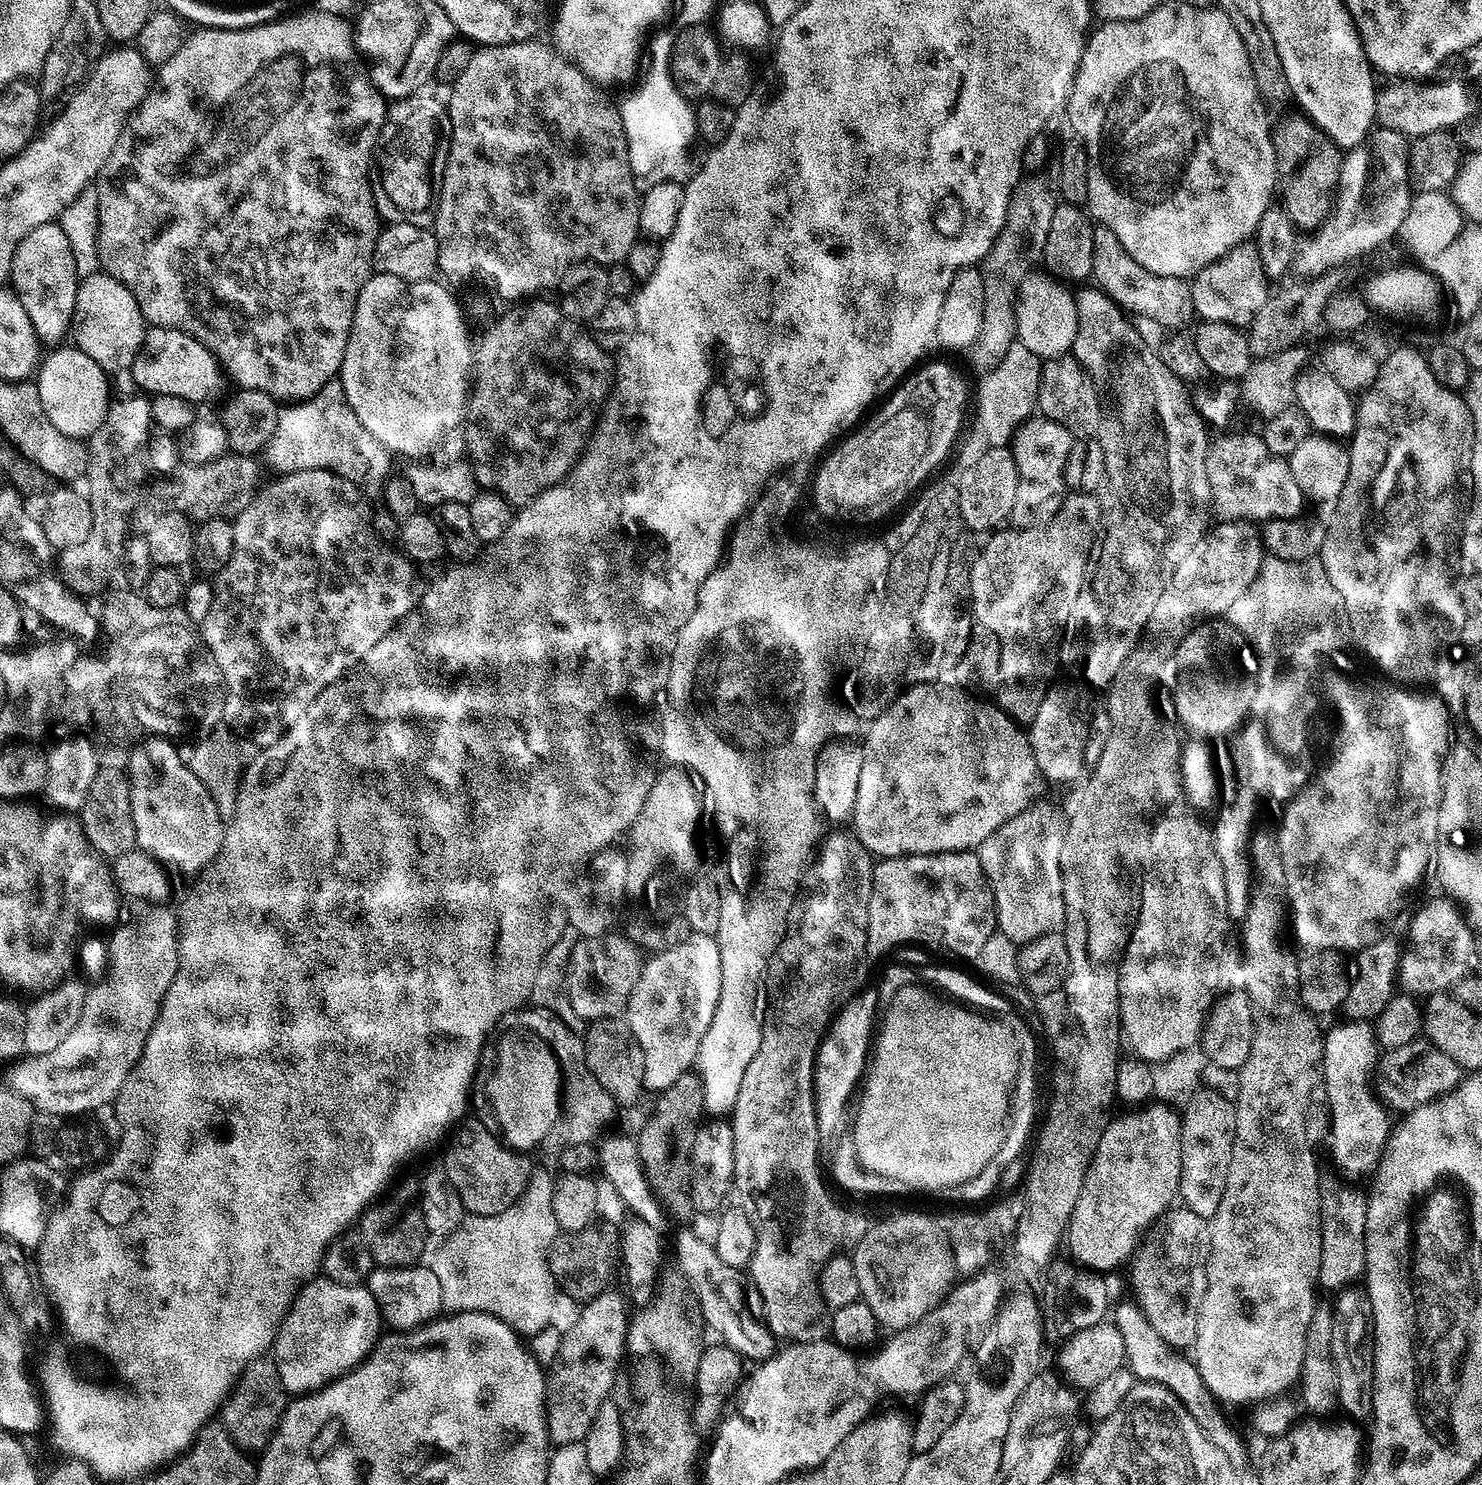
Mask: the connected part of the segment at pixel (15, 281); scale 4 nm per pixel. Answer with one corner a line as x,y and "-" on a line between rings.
53,222
42,226
34,226
34,230
30,230
30,234
26,234
26,238
22,238
22,242
18,242
18,246
11,249
11,254
12,262
8,265
7,275
12,276
12,288
16,291
13,292
14,298
22,306
22,310
26,312
26,318
30,318
30,326
34,326
37,337
41,341
63,341
60,339
63,336
65,339
66,333
72,324
78,283
74,256
70,250
70,238
66,238
66,234
61,230
59,223

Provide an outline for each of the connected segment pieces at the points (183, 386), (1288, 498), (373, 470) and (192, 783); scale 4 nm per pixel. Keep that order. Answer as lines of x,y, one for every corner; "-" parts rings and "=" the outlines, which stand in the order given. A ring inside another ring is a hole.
149,327
143,340
139,341
136,357
130,366
130,377
139,391
152,396
173,396
187,400
193,406
200,406
220,388
222,369
210,350
190,334
173,328
=
1263,439
1220,440
1211,445
1208,477
1212,483
1212,503
1225,521
1246,520
1267,522
1270,520
1295,520
1306,504
1304,491
1300,489
1289,468
1289,461
1270,454
=
336,376
327,380
315,396
281,407
276,414
274,433
268,440
284,440
284,444
276,444
276,448
284,448
284,452
280,452
284,460
275,464
272,470
286,474
306,469
331,469
351,485
363,484
366,488
381,489
392,472
392,454
372,436
360,434
350,415
345,392
=
149,735
127,753
131,839
141,853
151,857
169,873
181,872
184,876
195,877
218,854
226,824
223,819
220,821
221,809
204,783
192,773
185,757
183,760
172,744
175,743
171,739

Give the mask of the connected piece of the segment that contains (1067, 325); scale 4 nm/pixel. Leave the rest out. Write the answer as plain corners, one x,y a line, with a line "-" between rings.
1033,270
1028,273
1027,276
1024,277
1023,286
1020,288
1018,293
1018,299
1016,302
1016,334
1018,337
1018,342
1022,346
1026,346
1026,350
1030,350
1036,356
1040,357
1041,361
1047,362
1050,360
1054,360
1060,357
1063,357
1065,354
1071,353
1072,350
1072,343
1076,338
1076,331
1078,330
1078,314
1076,313
1076,297
1070,291
1067,292
1067,287
1060,285
1057,281
1050,279
1049,277
1045,276
1045,273
1040,270

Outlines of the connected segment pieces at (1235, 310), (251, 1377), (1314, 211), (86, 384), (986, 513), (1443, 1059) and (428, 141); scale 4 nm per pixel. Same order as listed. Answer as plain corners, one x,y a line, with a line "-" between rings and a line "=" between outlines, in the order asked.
1251,243
1230,250
1220,260
1215,260
1206,270
1191,277
1192,301
1196,316
1201,321
1209,320
1226,324
1229,328
1247,329
1256,315
1266,305
1270,295
1270,281
1262,270
1260,252
=
271,1359
252,1360
239,1372
231,1391
223,1398
218,1416
230,1438
249,1453
259,1453
272,1437
276,1423
286,1407
286,1393
=
1313,122
1295,124
1293,128
1287,128
1285,134
1273,140
1279,159
1294,162
1301,160
1284,194
1282,204
1285,212
1299,231
1315,231
1327,219
1327,206
1332,202
1330,192
1333,193
1339,187
1341,166
1344,163
1343,153
=
64,346
53,347
56,349
39,361
34,383
40,398
40,406
44,418
50,422
50,426
54,426
54,430
62,430
62,434
67,436
87,438
100,424
110,402
109,377
96,365
94,358
82,354
80,348
60,347
=
1007,447
988,448
981,451
980,457
977,458
974,466
970,466
960,476
960,485
954,491
954,499
958,510
960,511
960,521
964,523
965,529
969,533
984,532
991,533
993,530
999,529
1003,520
1007,521
1014,510
1014,494
1018,494
1018,486
1022,482
1018,466
1015,464
1013,453
=
1424,1038
1385,1051
1378,1066
1378,1096
1393,1113
1407,1114
1418,1106
1439,1100
1456,1091
1461,1081
1462,1070
1456,1065
1454,1058
1450,1058
1450,1054
1442,1054
1442,1050
1438,1050
=
415,94
397,99
395,102
389,103
386,108
384,117
384,125
380,127
380,134
376,137
376,147
374,149
374,172
376,168
376,177
371,177
372,198
377,216
381,221
388,224
422,224
427,225
430,220
430,213
434,208
434,197
438,191
438,177
444,173
444,163
448,157
448,114
443,103
440,104
432,96
424,96
425,94

